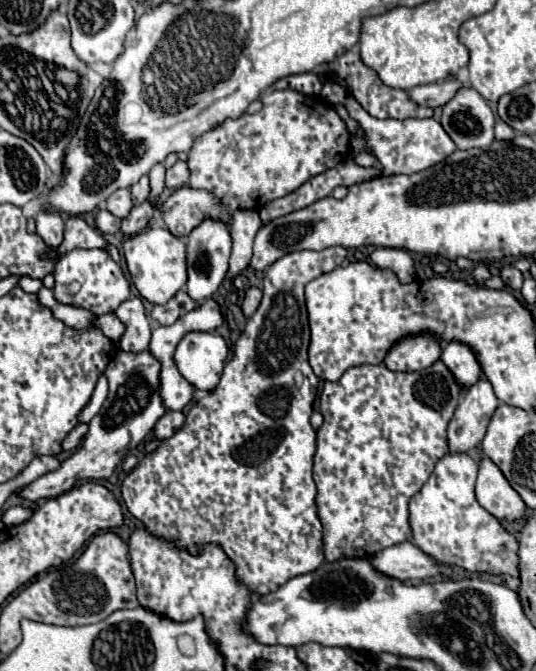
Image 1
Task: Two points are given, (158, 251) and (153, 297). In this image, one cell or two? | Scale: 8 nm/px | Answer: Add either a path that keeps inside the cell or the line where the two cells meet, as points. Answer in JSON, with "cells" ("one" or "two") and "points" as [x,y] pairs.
{"cells":"one","points":[[157,262],[148,273]]}

